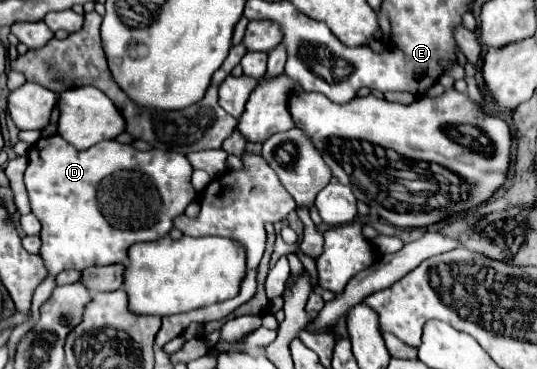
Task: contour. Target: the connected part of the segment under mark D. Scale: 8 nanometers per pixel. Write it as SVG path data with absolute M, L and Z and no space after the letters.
M51 135L41 137L29 149L27 159L29 165L25 171L25 187L31 201L31 211L41 221L43 245L39 255L43 257L49 275L57 275L65 269L83 271L93 265L125 263L127 249L133 243L157 241L165 237L173 229L173 219L181 215L197 195L191 185L191 163L183 153L171 153L167 149L139 151L133 145L123 145L119 141L101 141L85 151L79 151L63 137Z

